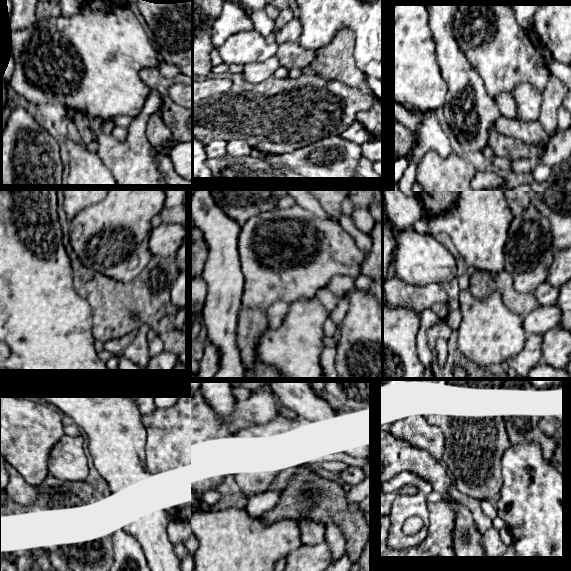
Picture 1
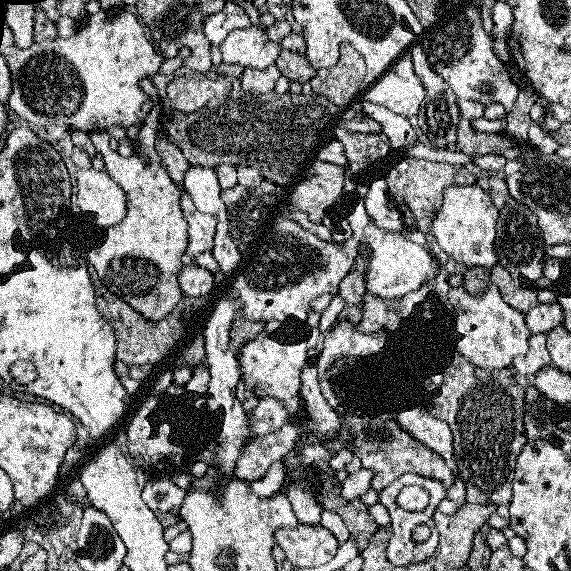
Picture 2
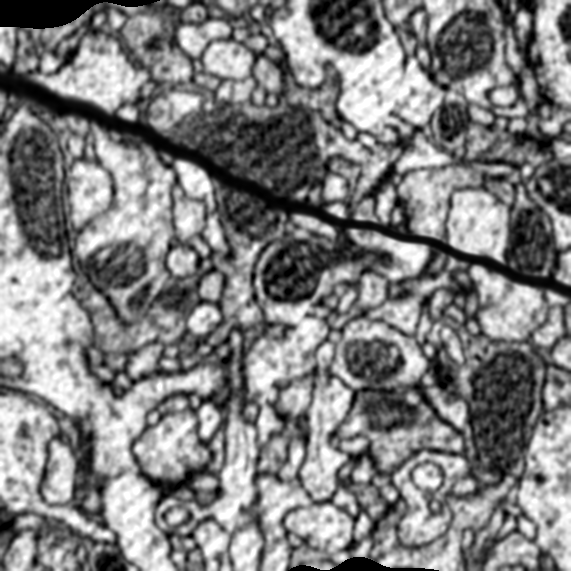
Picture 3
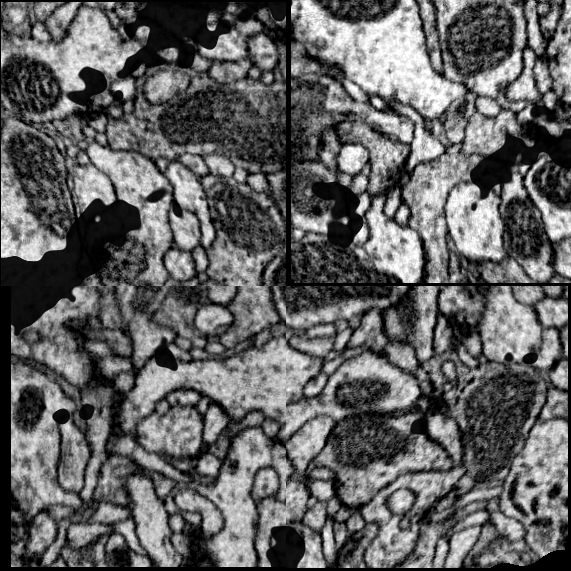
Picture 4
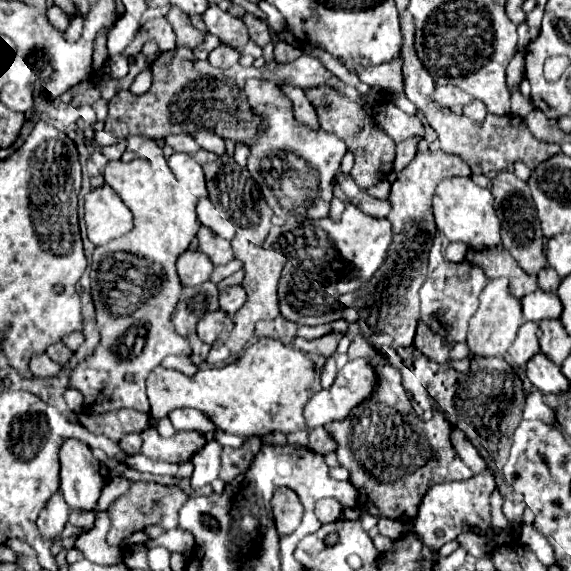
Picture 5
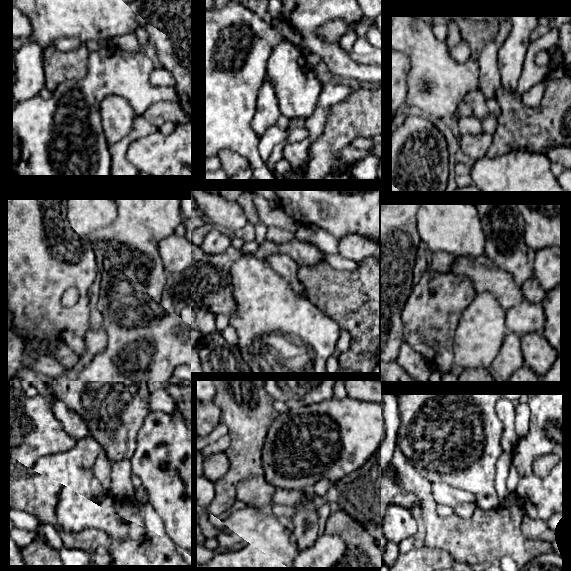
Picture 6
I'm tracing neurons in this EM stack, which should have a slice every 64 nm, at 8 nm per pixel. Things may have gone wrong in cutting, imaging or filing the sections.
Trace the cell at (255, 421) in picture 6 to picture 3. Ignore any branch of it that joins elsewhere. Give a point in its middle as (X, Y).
(247, 206)

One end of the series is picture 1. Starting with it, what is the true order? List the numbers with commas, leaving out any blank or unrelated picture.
1, 2, 3, 4, 5, 6

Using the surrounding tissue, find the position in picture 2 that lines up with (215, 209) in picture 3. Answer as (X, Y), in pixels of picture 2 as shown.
(228, 227)

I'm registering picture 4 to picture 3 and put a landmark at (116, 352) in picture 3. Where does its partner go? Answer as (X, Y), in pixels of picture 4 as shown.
(126, 334)

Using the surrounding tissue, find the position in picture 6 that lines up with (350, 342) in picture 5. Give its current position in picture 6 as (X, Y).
(330, 508)

